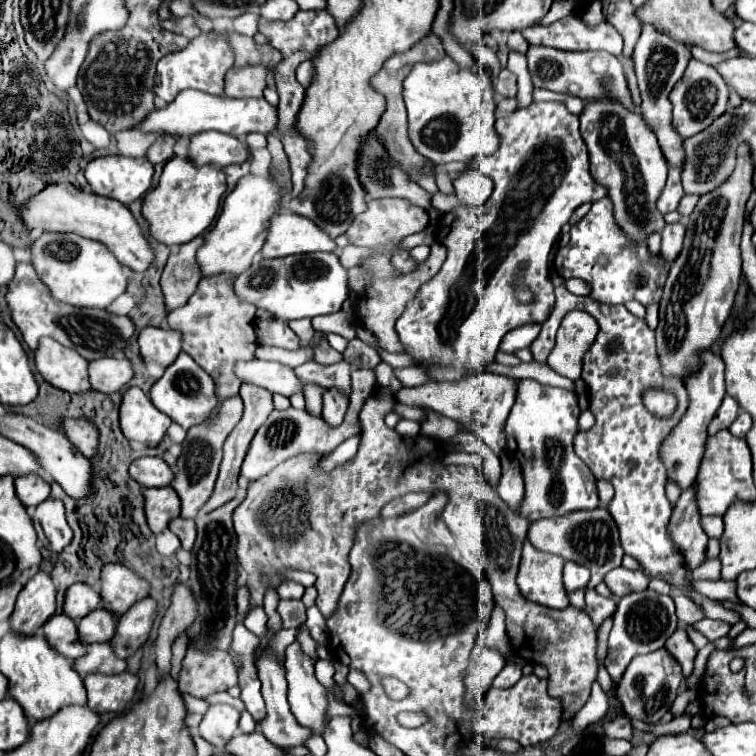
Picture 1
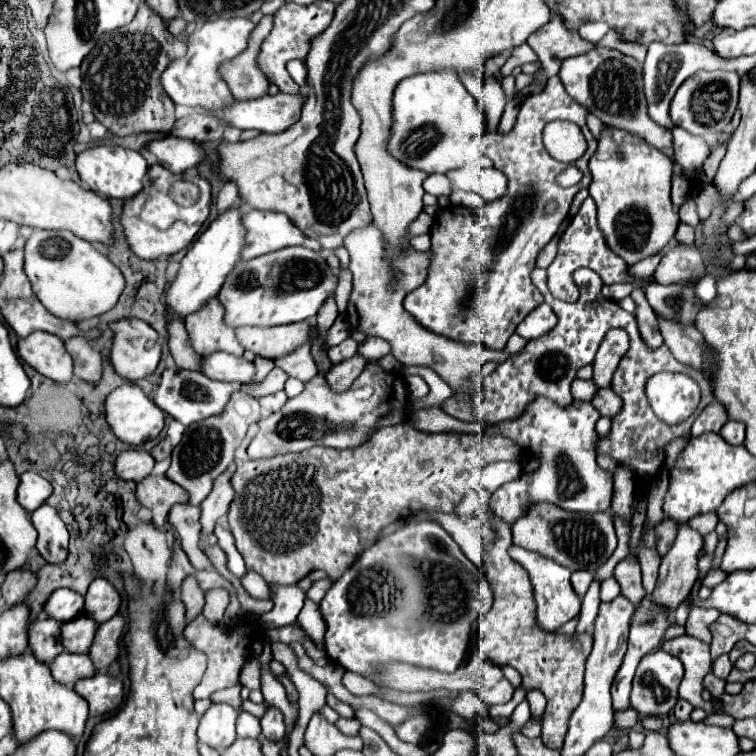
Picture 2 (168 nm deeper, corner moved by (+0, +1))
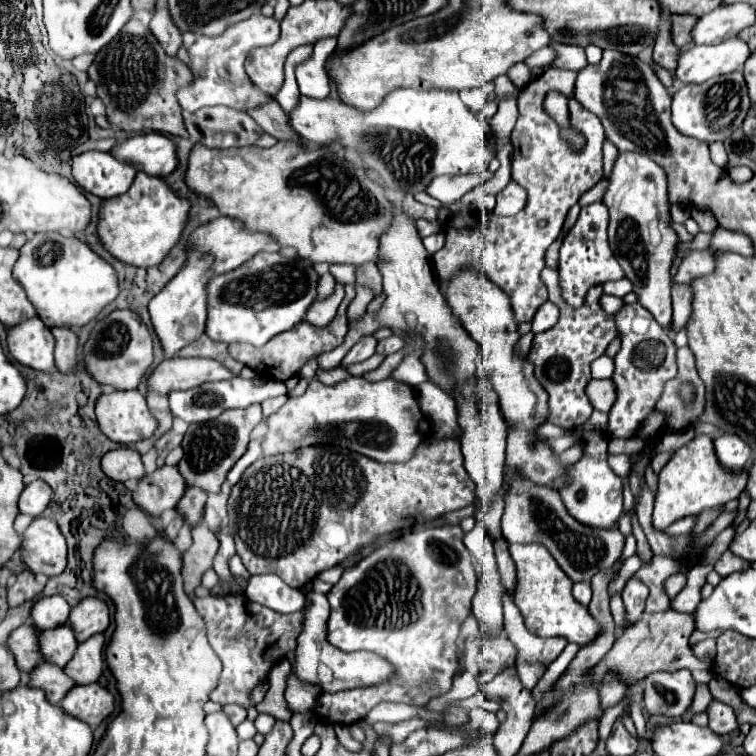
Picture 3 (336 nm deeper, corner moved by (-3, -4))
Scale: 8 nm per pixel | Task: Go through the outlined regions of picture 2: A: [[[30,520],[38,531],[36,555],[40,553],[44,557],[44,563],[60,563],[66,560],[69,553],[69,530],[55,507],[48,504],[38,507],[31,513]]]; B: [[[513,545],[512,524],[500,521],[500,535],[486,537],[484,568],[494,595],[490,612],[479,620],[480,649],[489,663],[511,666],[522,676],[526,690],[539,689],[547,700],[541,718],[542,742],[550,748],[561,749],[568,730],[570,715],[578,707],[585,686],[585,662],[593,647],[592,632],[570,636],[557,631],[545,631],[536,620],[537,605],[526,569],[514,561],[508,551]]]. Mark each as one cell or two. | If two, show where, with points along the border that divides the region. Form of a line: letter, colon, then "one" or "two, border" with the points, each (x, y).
A: one
B: one

